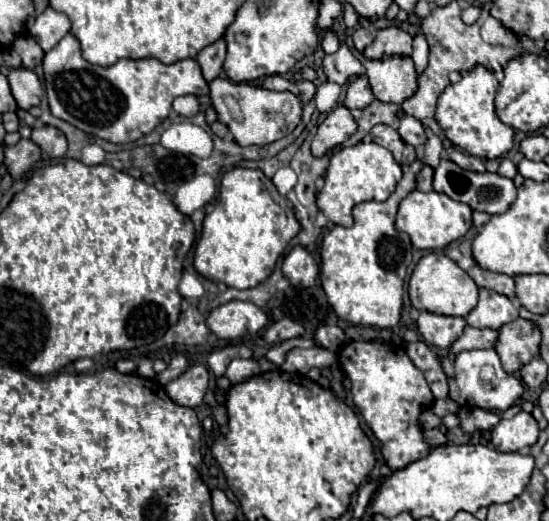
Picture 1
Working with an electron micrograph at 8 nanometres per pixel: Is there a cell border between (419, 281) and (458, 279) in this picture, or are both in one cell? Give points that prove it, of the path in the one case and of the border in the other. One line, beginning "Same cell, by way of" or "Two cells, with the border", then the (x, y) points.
Same cell, by way of (438, 281)

